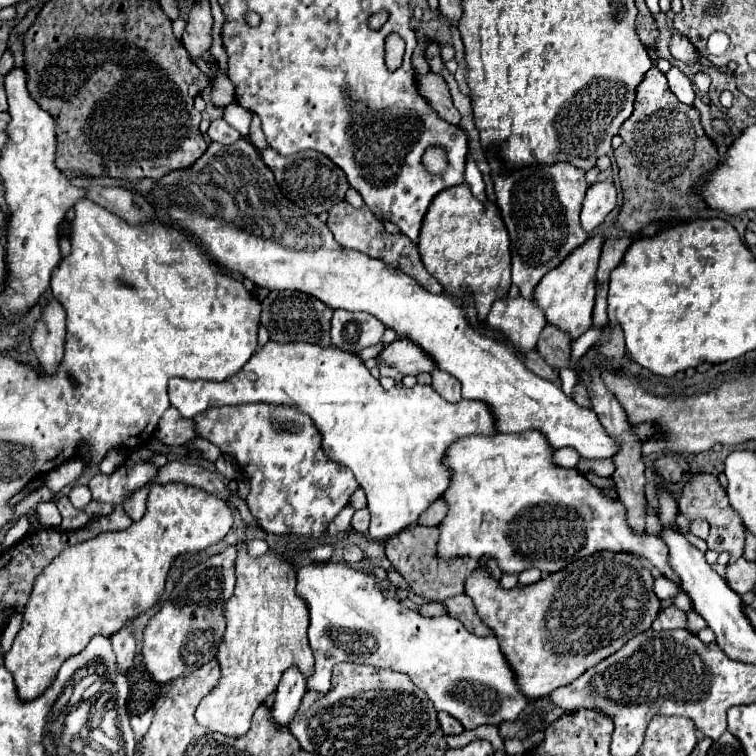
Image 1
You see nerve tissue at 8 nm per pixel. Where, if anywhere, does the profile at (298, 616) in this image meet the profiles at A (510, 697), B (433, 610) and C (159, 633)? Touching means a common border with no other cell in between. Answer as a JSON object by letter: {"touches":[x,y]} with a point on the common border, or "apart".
{"A":{"touches":[308,622]},"B":"apart","C":{"touches":[225,624]}}

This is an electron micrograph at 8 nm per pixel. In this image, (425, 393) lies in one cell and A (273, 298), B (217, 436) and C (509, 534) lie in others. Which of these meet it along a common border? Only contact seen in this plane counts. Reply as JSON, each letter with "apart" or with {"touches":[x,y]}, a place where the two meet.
{"A":{"touches":[299,341]},"B":{"touches":[301,412]},"C":{"touches":[452,445]}}

